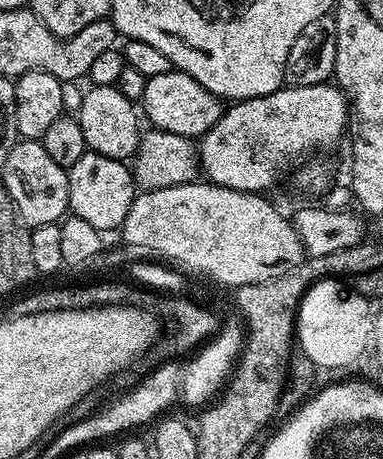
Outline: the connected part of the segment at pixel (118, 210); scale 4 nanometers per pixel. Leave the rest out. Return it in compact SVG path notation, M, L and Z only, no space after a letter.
M88 150L82 157L78 157L78 161L74 161L72 167L67 168L67 172L69 212L82 217L82 221L94 225L94 229L98 229L101 233L120 229L138 192L136 180L133 179L133 168L125 160L102 157L98 152Z

